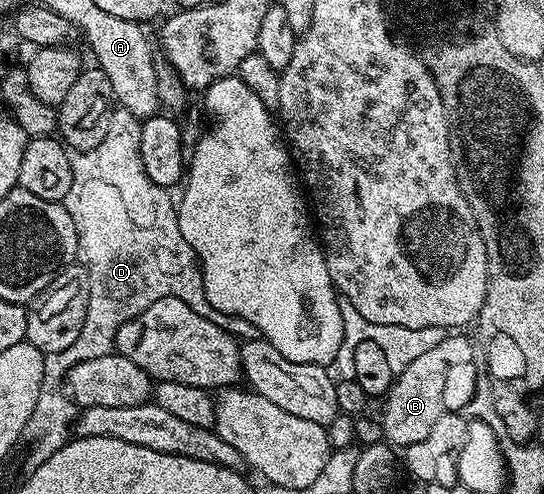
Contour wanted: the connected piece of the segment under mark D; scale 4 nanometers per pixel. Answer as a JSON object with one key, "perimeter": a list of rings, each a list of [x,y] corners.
{"perimeter":[[[116,107],[113,108],[110,115],[110,131],[106,131],[106,139],[102,139],[102,143],[98,143],[98,147],[94,147],[85,153],[73,152],[72,159],[72,182],[70,183],[70,191],[64,196],[62,204],[68,208],[70,215],[74,219],[74,227],[78,231],[78,247],[80,248],[78,254],[79,264],[84,266],[85,271],[90,275],[90,303],[86,311],[86,323],[82,323],[82,331],[78,335],[78,339],[74,339],[74,343],[70,343],[70,347],[66,347],[66,351],[58,351],[57,353],[50,353],[44,359],[44,374],[42,375],[42,387],[38,391],[38,403],[34,403],[34,411],[30,411],[30,419],[24,428],[24,437],[40,437],[40,442],[33,447],[28,453],[29,470],[42,467],[42,463],[46,463],[46,459],[50,459],[50,455],[54,455],[54,451],[58,451],[64,445],[65,441],[69,440],[70,430],[73,428],[74,422],[78,416],[78,406],[72,399],[71,393],[66,388],[68,380],[68,373],[74,367],[78,367],[78,363],[86,363],[86,359],[98,359],[102,355],[113,352],[114,342],[118,331],[122,327],[122,323],[126,323],[130,319],[134,319],[134,315],[138,315],[142,310],[148,309],[150,303],[158,303],[158,299],[163,297],[177,297],[182,299],[194,311],[198,311],[198,315],[208,317],[210,323],[221,325],[233,337],[239,339],[241,342],[258,341],[261,340],[258,327],[254,327],[254,323],[250,323],[250,319],[242,317],[231,317],[222,311],[218,311],[210,305],[210,299],[206,297],[206,287],[204,286],[204,272],[200,269],[200,262],[197,258],[196,252],[190,247],[190,243],[186,243],[186,239],[182,239],[182,231],[178,227],[178,205],[171,197],[173,194],[169,190],[164,189],[158,183],[154,183],[154,179],[150,179],[150,175],[146,175],[146,167],[142,167],[142,155],[140,154],[140,126],[142,124],[141,118],[136,117],[130,111]]]}

